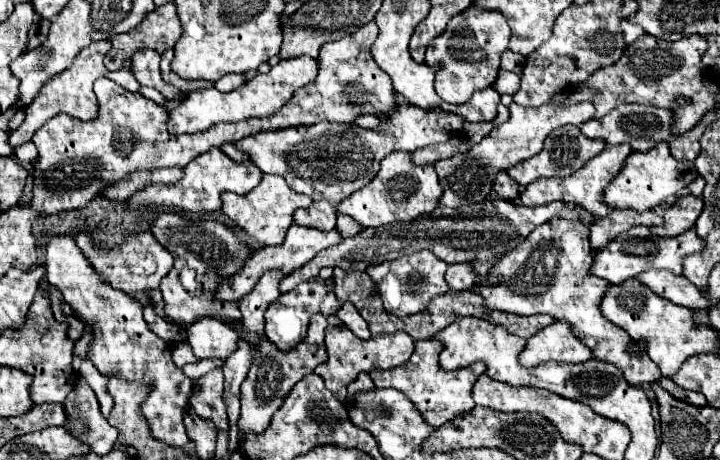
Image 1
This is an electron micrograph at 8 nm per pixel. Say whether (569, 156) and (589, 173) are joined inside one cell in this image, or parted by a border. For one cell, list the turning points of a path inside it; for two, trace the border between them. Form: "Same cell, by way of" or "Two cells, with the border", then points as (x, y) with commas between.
Two cells, with the border (537, 179), (567, 178), (569, 175), (575, 174), (575, 171), (581, 169), (587, 161), (599, 155), (606, 147), (606, 144)

